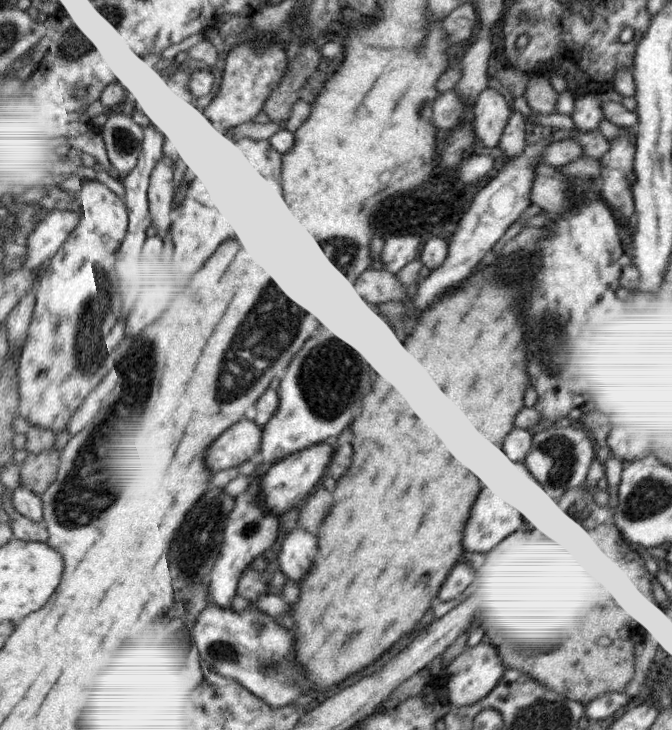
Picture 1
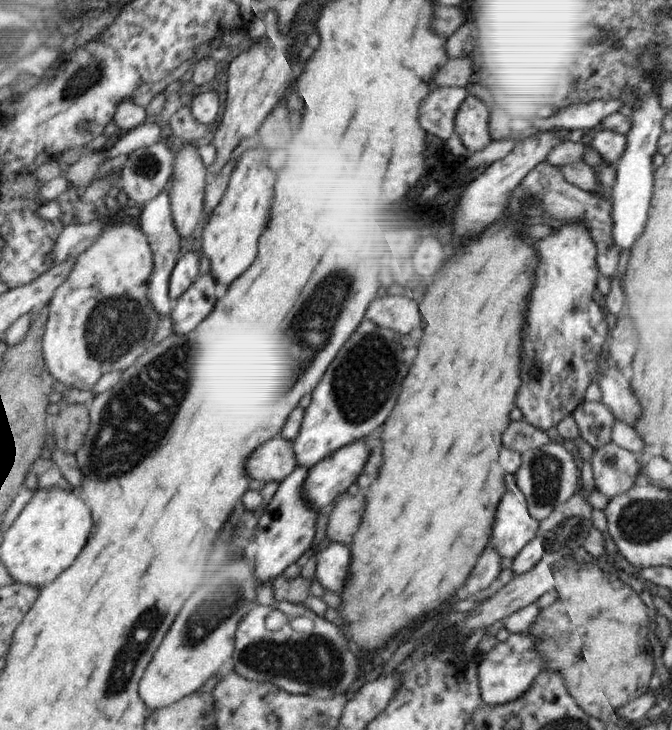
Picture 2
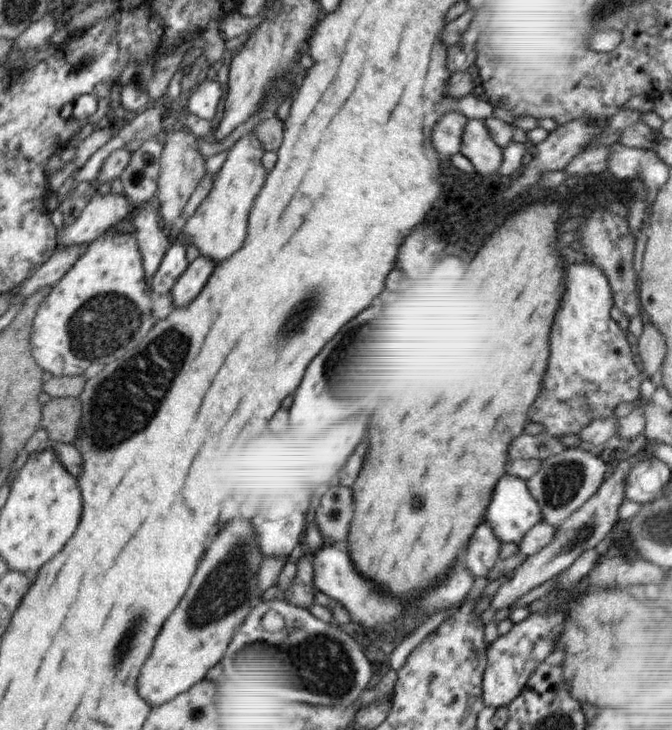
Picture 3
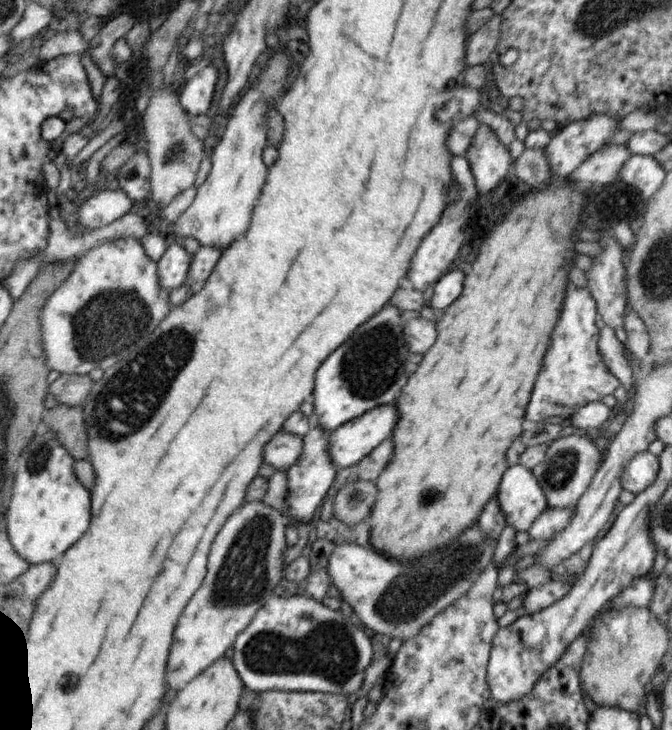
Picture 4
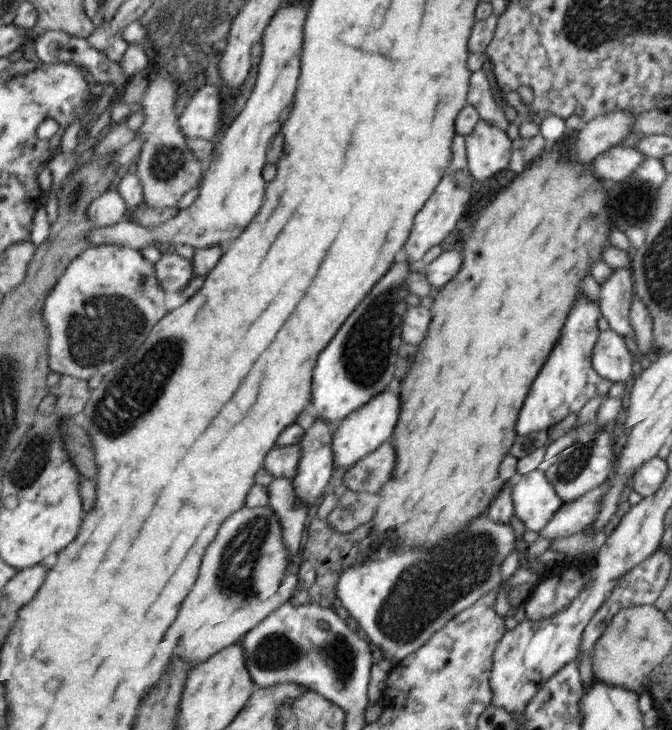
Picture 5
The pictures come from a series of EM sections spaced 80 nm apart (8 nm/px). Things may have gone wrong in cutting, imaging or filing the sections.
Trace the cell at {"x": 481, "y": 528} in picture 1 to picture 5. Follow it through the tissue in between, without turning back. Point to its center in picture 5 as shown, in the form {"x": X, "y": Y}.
{"x": 535, "y": 499}

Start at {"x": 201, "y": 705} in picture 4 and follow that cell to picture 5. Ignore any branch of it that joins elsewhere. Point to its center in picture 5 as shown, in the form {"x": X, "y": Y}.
{"x": 219, "y": 689}

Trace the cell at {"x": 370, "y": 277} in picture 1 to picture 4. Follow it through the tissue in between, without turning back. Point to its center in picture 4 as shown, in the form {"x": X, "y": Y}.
{"x": 420, "y": 336}

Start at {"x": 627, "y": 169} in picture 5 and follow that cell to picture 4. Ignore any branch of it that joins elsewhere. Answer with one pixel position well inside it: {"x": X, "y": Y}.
{"x": 605, "y": 166}

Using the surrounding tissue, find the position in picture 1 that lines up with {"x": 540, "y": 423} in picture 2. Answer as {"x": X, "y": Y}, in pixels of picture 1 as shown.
{"x": 562, "y": 408}

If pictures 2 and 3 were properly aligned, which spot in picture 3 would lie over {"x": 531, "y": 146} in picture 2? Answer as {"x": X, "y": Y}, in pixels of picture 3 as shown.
{"x": 535, "y": 159}

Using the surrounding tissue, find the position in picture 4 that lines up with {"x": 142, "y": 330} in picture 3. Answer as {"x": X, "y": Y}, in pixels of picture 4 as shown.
{"x": 144, "y": 328}

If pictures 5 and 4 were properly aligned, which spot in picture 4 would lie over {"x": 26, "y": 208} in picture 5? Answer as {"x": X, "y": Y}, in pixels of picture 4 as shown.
{"x": 34, "y": 209}

